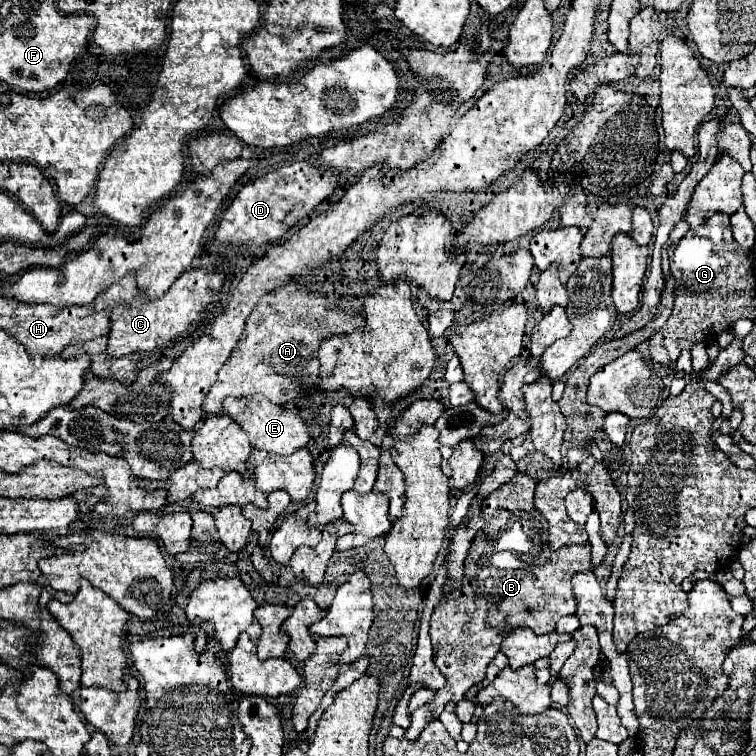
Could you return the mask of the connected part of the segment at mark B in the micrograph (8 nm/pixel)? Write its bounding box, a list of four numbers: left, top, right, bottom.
[406,472,592,740]

